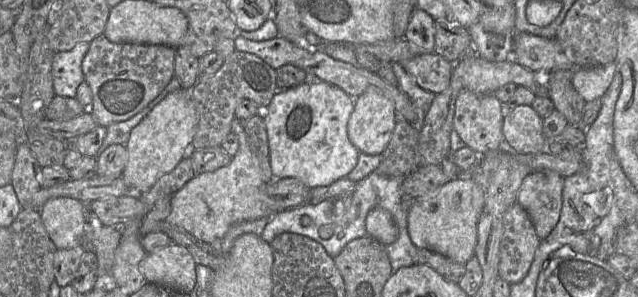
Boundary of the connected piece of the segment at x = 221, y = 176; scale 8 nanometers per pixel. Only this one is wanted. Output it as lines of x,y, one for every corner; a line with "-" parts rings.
240,119
233,120
231,133
237,137
239,143
239,149
231,162
214,172
197,174
188,181
172,195
171,212
165,219
207,243
223,238
234,224
272,217
277,213
276,203
266,192
267,184
263,181
258,161
248,145

